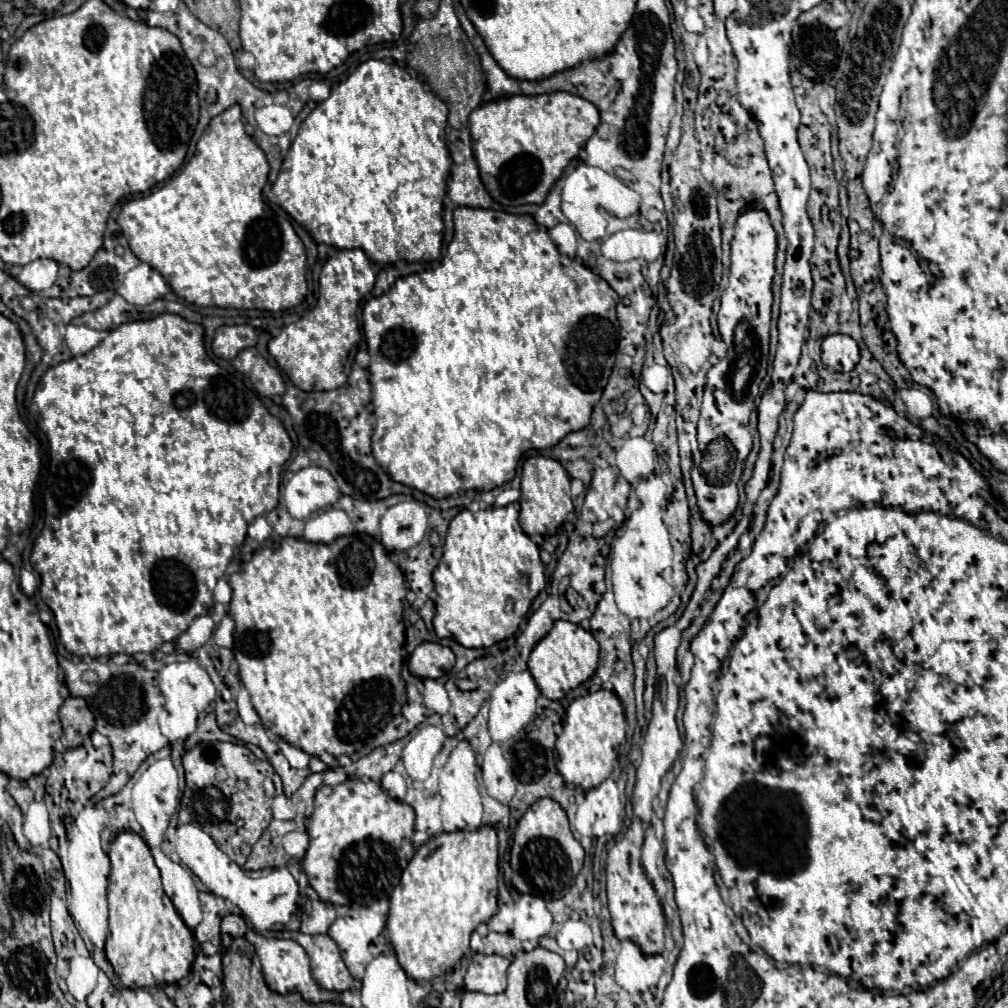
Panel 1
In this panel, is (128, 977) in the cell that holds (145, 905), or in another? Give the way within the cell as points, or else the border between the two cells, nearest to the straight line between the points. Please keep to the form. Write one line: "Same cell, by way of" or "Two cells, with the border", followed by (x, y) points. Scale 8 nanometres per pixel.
Same cell, by way of (142, 949)

